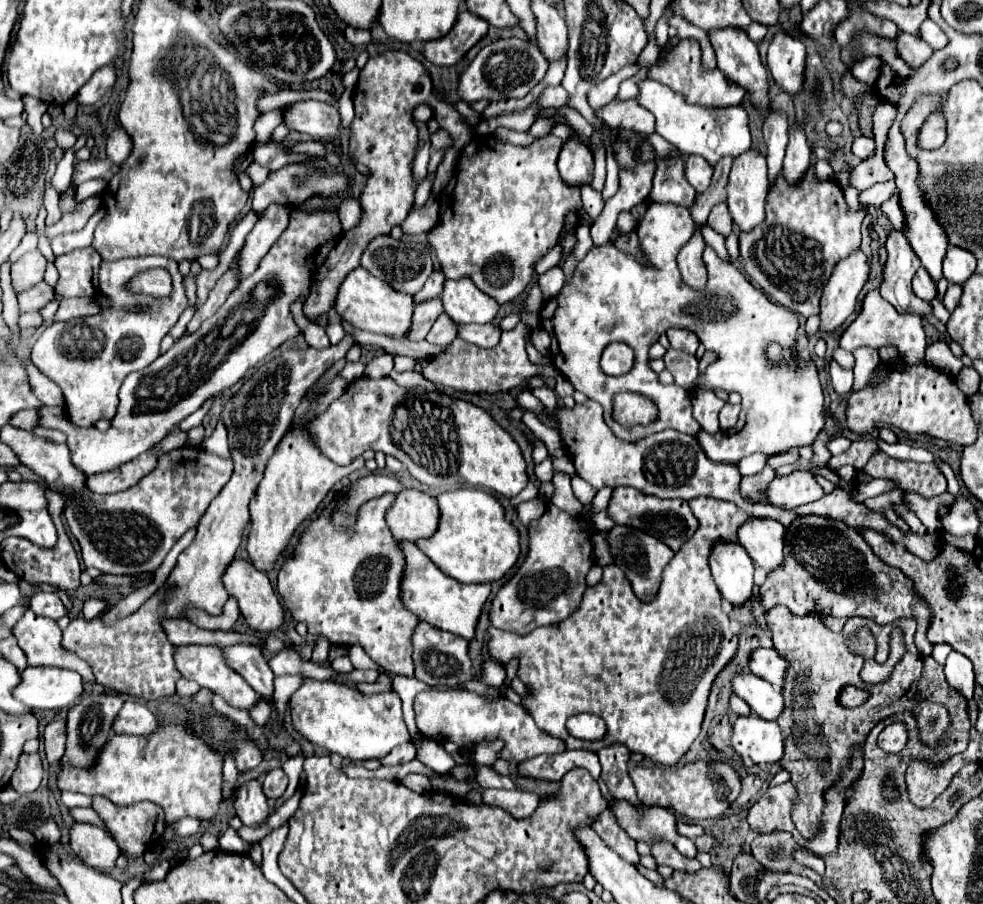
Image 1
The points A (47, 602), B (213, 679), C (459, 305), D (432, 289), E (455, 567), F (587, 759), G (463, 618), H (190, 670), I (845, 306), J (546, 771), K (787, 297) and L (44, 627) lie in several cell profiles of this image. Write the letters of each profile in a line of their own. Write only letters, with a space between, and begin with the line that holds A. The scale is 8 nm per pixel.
A
B H
C
D
E
F J
G
I
K
L

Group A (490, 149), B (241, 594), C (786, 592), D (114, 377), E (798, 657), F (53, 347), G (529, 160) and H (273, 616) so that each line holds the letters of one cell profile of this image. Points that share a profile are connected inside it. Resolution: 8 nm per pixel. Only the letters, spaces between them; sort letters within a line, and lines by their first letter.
A G
B H
C
D F
E

